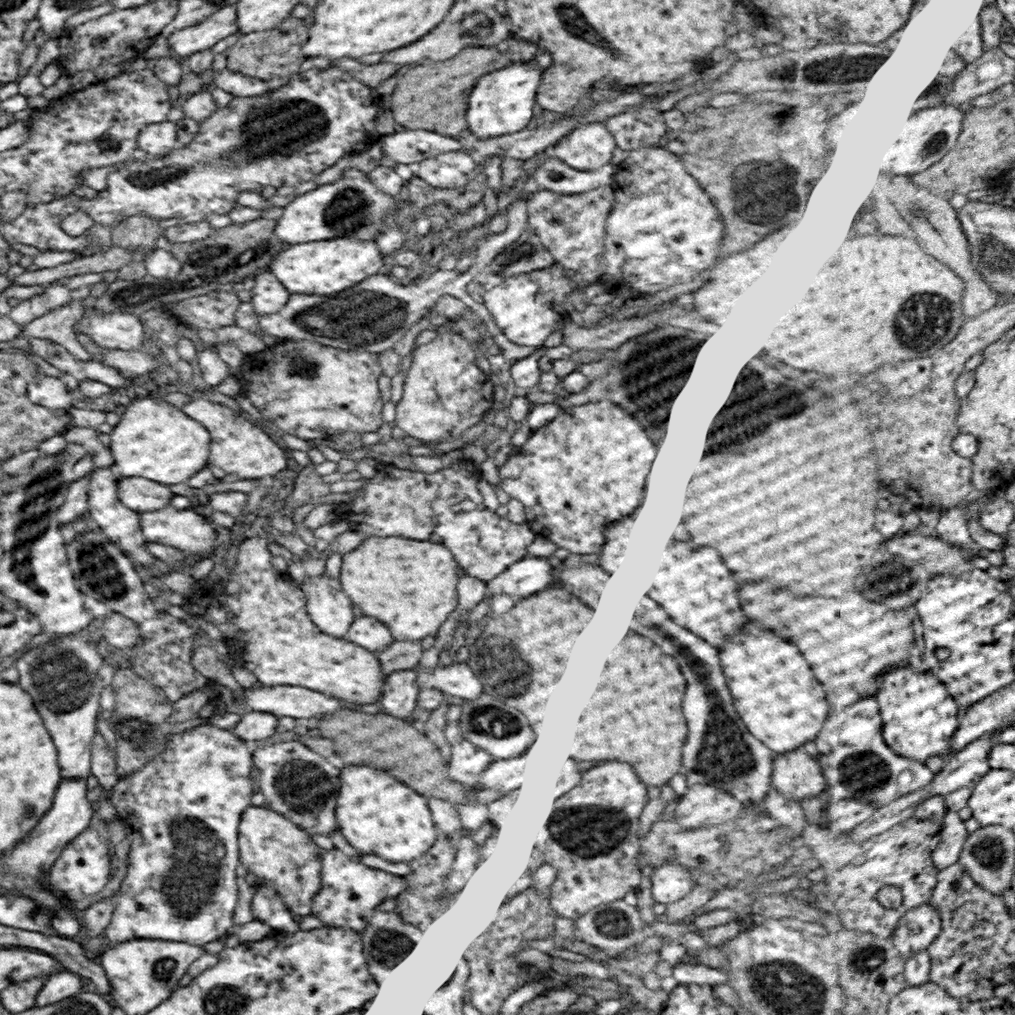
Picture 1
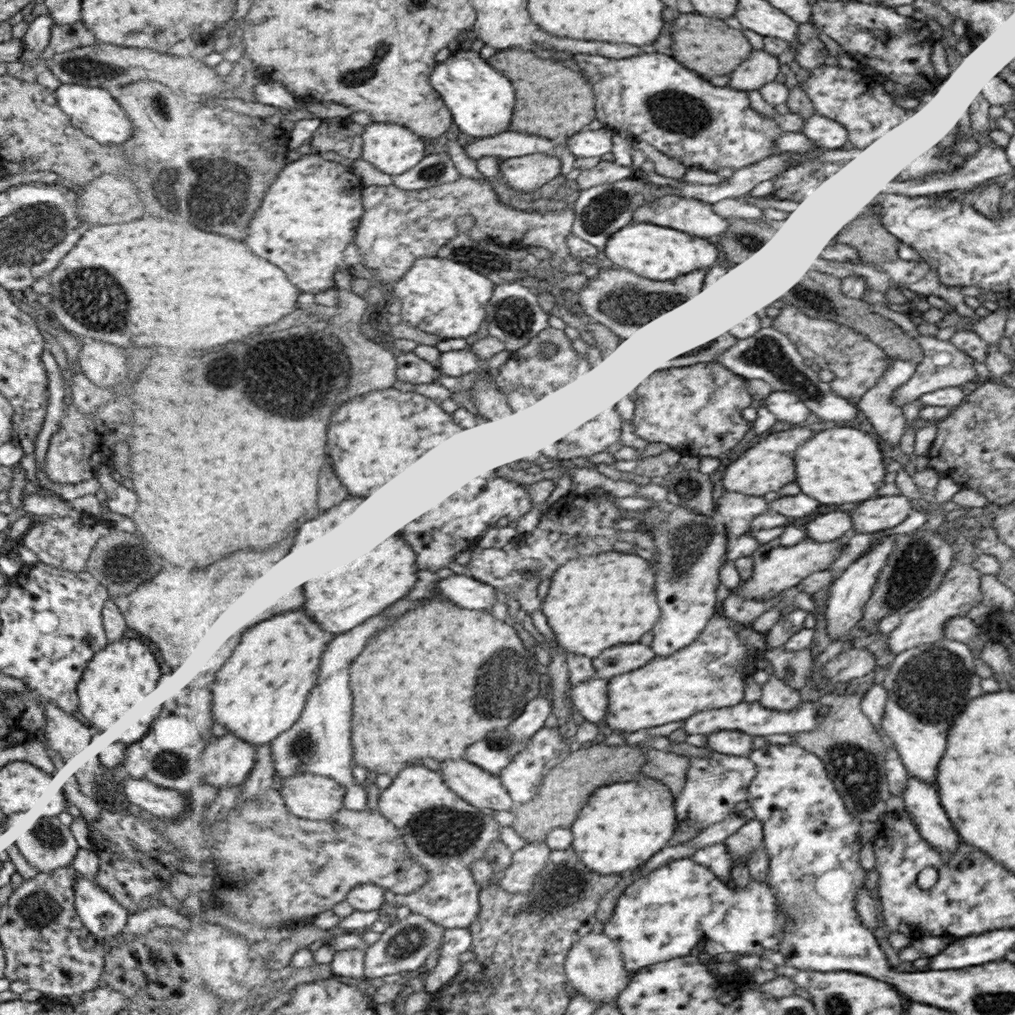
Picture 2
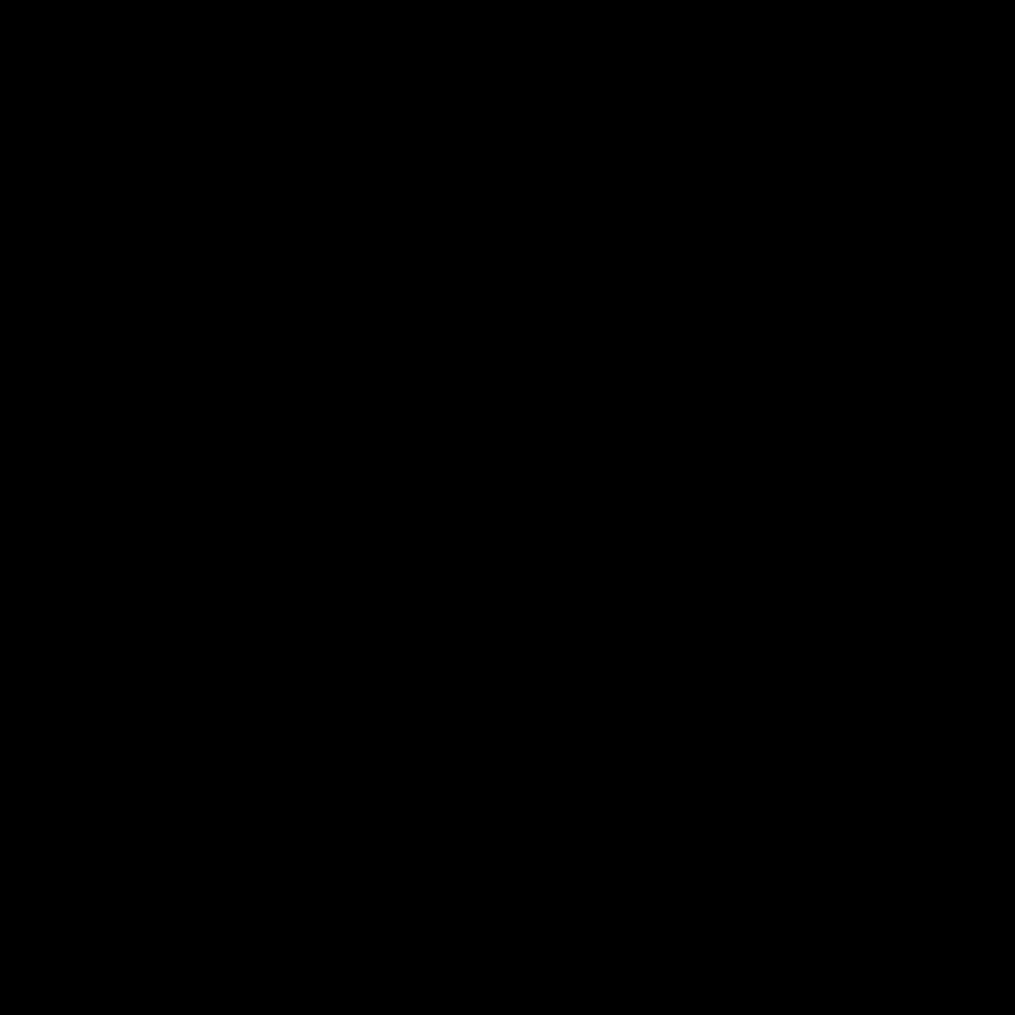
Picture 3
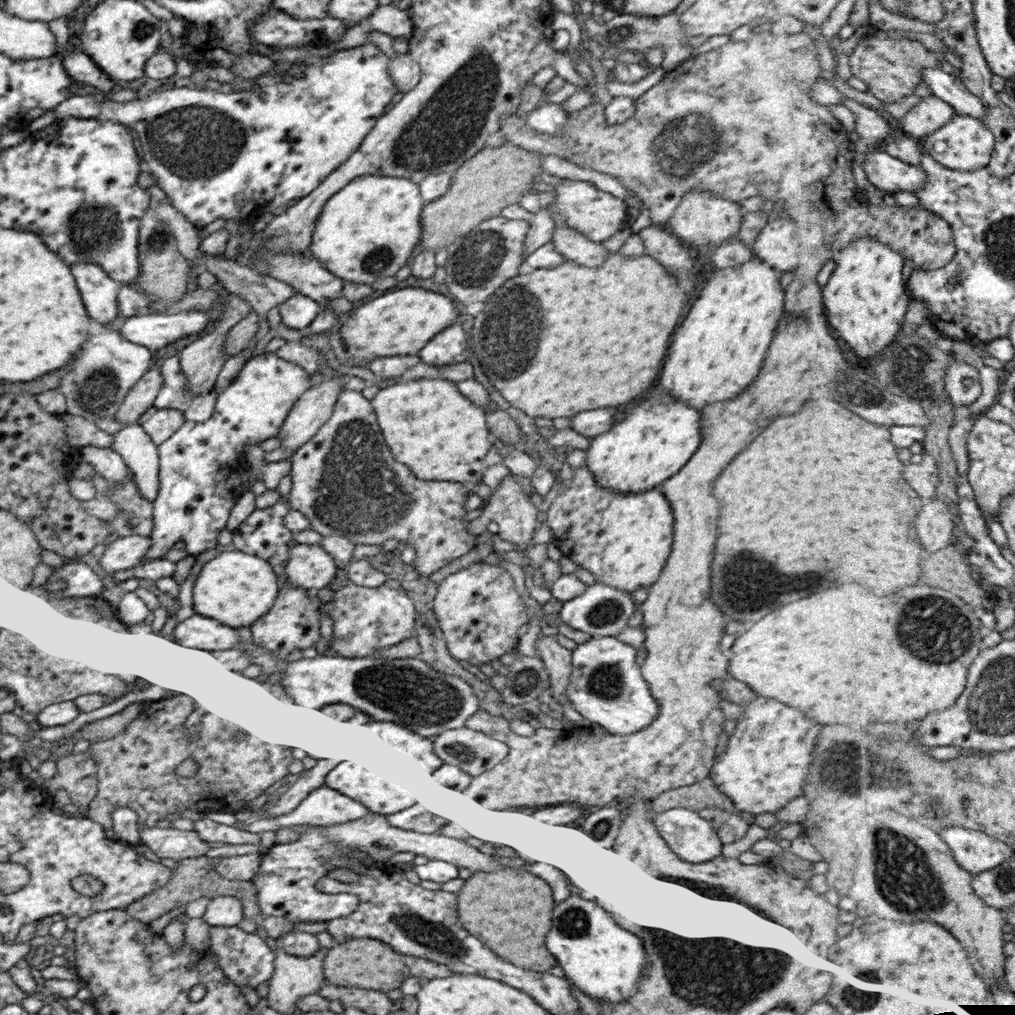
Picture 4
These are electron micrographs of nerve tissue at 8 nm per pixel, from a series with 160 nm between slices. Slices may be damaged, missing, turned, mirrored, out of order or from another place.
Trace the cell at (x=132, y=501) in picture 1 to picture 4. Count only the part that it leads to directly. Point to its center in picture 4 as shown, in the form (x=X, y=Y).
(x=122, y=553)

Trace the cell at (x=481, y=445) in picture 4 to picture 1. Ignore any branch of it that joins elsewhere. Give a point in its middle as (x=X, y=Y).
(x=409, y=585)

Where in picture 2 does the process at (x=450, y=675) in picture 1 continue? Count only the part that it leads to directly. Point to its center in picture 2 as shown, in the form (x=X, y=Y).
(x=526, y=727)

